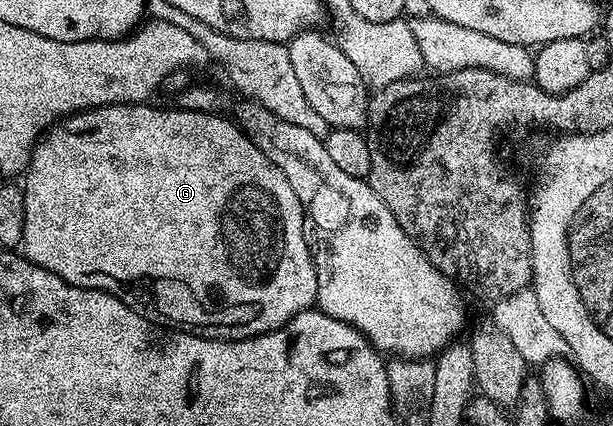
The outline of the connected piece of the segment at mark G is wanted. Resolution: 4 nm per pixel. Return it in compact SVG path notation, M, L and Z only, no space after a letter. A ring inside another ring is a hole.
M139 102L136 104L109 104L103 108L87 108L84 112L76 112L72 116L59 120L35 143L30 153L30 167L24 173L26 201L24 202L24 238L20 248L26 259L32 261L36 266L40 266L44 270L64 278L64 282L68 282L72 286L98 288L101 292L110 292L113 296L118 296L129 308L134 308L137 312L141 312L146 319L154 321L159 326L169 326L174 330L189 330L195 336L207 336L209 340L246 340L250 336L263 336L265 332L284 327L292 318L296 318L296 314L311 311L315 307L318 298L314 257L311 256L304 238L302 203L300 198L296 198L296 190L292 190L292 185L288 182L288 178L284 178L280 166L276 166L268 159L242 133L242 129L238 127L233 119L227 118L225 120L224 117L218 116L219 114L214 112L188 112L185 110L169 112L166 108L153 108L152 105L153 103L150 102Z

